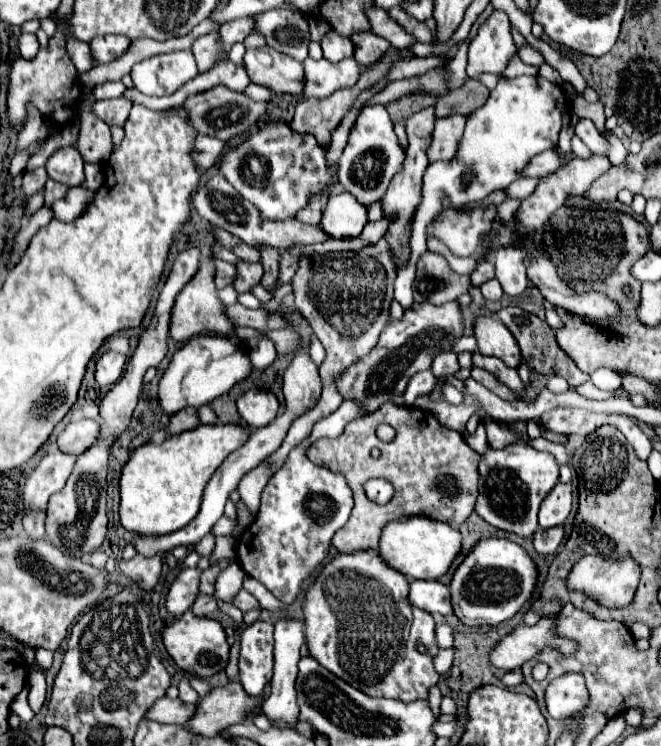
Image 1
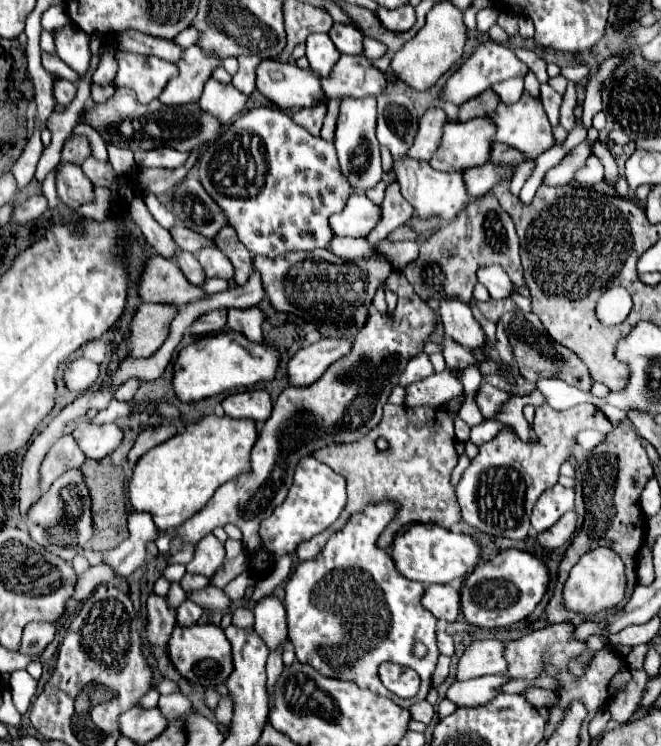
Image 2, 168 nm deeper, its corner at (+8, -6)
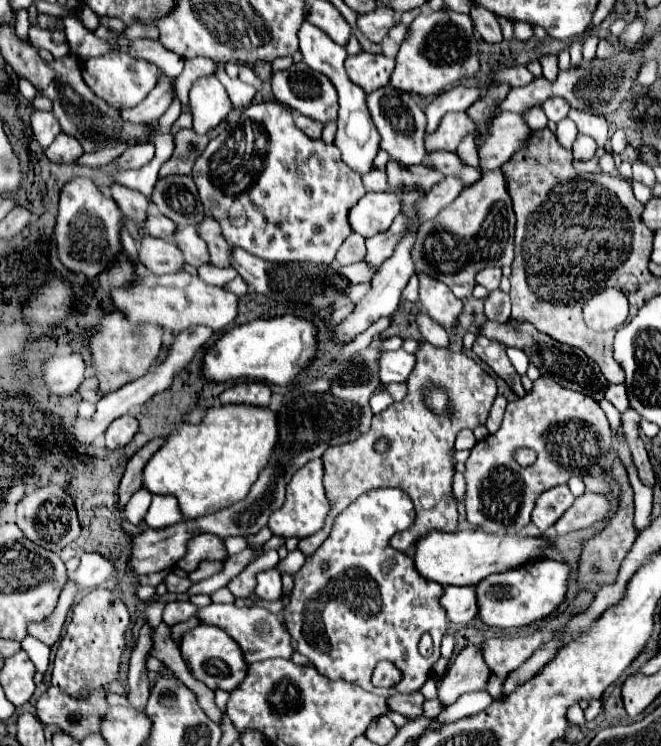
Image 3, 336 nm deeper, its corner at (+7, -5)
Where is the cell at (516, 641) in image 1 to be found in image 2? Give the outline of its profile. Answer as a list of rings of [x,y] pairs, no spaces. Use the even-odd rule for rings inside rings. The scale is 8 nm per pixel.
[[[502,640],[472,642],[458,662],[456,680],[470,680],[470,678],[506,672],[504,648],[506,648],[506,642]]]

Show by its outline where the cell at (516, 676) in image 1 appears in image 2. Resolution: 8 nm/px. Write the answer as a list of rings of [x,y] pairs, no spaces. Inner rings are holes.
[[[526,688],[526,690],[522,692],[522,696],[524,696],[526,700],[530,700],[532,706],[544,706],[544,708],[548,708],[548,704],[554,702],[554,700],[552,700],[552,694],[548,694],[548,692],[542,690],[542,688]]]

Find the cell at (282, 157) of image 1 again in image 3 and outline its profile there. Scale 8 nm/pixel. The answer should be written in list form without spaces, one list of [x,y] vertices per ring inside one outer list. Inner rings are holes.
[[[253,103],[227,129],[209,141],[193,165],[193,181],[205,207],[205,215],[219,221],[229,245],[241,247],[271,263],[331,265],[341,243],[353,233],[347,213],[367,193],[361,175],[347,167],[335,145],[307,137],[295,127],[293,115],[281,103]]]

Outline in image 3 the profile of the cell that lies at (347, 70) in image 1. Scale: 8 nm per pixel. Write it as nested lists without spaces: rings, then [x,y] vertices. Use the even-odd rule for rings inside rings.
[[[359,53],[347,57],[345,69],[353,83],[357,83],[365,93],[371,93],[389,83],[391,73],[395,69],[395,59],[385,57],[381,53],[379,55]]]

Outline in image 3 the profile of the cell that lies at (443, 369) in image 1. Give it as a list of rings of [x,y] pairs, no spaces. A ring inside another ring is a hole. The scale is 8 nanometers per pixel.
[[[403,349],[383,351],[379,355],[381,383],[403,383],[415,367],[415,357]]]

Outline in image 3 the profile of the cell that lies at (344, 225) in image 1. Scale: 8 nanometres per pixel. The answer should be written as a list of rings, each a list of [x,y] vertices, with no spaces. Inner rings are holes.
[[[367,193],[351,209],[349,221],[355,233],[363,237],[373,237],[381,231],[387,231],[393,219],[401,213],[401,199],[397,193]]]

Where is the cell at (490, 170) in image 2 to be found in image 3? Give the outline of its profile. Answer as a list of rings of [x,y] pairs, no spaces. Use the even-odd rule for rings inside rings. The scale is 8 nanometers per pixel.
[[[431,151],[431,153],[427,153],[425,165],[431,165],[431,169],[439,169],[443,175],[461,177],[465,185],[471,185],[481,177],[481,173],[477,169],[465,165],[457,157],[457,153],[451,153],[451,151]]]

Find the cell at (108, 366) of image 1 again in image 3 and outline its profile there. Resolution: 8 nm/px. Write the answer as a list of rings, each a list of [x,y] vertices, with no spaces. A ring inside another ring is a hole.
[[[51,355],[43,361],[45,385],[55,395],[73,395],[85,379],[85,363],[81,355]]]

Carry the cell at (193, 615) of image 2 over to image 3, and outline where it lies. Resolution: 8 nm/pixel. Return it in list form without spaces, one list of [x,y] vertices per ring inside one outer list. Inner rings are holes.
[[[177,599],[177,601],[165,603],[163,623],[175,625],[175,623],[181,623],[181,621],[193,617],[195,613],[197,613],[197,607],[195,607],[195,605],[191,605],[187,599]]]

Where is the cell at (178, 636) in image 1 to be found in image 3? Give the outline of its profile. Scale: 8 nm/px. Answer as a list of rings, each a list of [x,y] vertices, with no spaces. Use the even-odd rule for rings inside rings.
[[[201,623],[195,629],[187,631],[183,641],[181,641],[181,655],[183,655],[185,663],[187,663],[187,667],[191,669],[193,677],[203,681],[209,689],[231,691],[247,675],[247,663],[245,663],[243,651],[237,645],[237,641],[231,639],[223,629],[213,627],[213,625]]]

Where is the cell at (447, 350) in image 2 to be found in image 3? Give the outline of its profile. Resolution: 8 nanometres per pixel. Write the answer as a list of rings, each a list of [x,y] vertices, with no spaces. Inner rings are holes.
[[[419,311],[419,313],[415,315],[415,323],[417,323],[423,339],[429,341],[431,345],[435,345],[435,347],[447,347],[447,345],[449,345],[449,335],[447,335],[447,331],[445,331],[437,321],[433,321],[431,317],[427,317],[427,313]]]

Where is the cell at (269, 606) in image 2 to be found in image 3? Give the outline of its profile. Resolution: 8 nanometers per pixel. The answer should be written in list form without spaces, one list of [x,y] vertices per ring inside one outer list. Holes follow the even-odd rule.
[[[277,567],[265,569],[261,573],[255,575],[257,585],[255,585],[255,593],[265,599],[265,601],[275,601],[281,595],[281,573]]]

